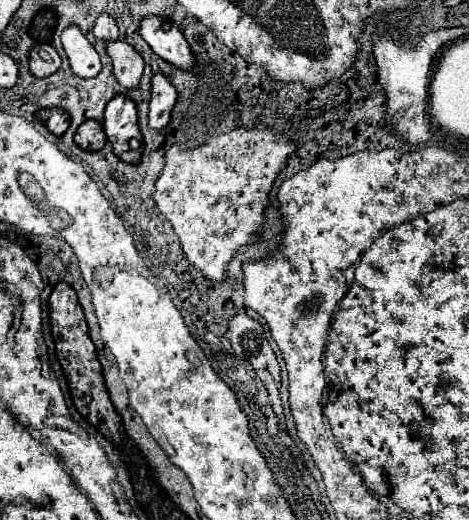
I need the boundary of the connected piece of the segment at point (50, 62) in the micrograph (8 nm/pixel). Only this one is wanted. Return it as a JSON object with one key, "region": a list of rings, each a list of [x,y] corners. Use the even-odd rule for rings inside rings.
{"region":[[[38,43],[30,51],[30,73],[34,77],[48,77],[60,69],[60,55],[48,43]]]}

